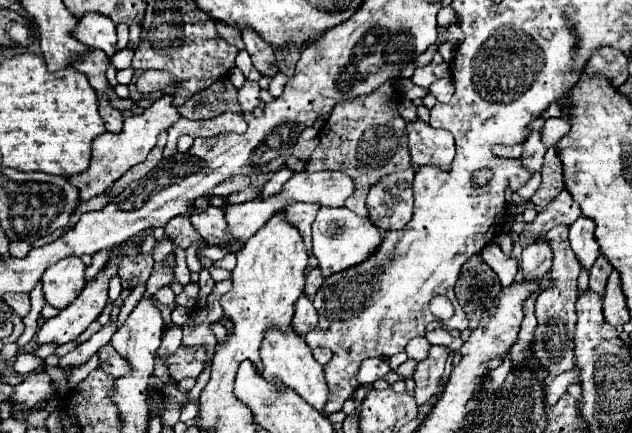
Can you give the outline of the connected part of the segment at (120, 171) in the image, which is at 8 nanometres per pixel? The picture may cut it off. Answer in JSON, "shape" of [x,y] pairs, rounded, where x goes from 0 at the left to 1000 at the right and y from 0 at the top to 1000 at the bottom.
{"shape":[[[258,222],[255,231],[245,231],[239,240],[239,249],[226,254],[223,263],[214,263],[214,268],[204,268],[198,273],[195,282],[195,300],[191,309],[176,309],[176,305],[166,305],[160,314],[150,319],[147,328],[147,365],[144,365],[144,379],[134,397],[128,402],[119,402],[112,411],[106,411],[116,430],[125,434],[125,457],[128,462],[141,462],[147,453],[157,453],[163,448],[166,439],[176,434],[176,425],[182,416],[188,416],[201,393],[207,393],[214,379],[223,379],[229,374],[233,356],[239,351],[239,342],[248,333],[248,314],[252,305],[258,300],[267,300],[286,268],[283,268],[283,254],[274,240],[274,226],[271,222]]]}

